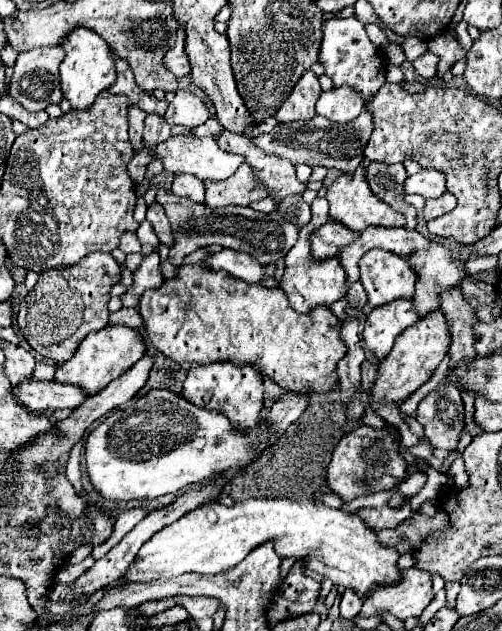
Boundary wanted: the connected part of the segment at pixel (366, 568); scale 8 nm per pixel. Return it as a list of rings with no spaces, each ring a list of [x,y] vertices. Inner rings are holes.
[[[249,498],[235,502],[231,508],[219,502],[205,504],[149,538],[125,578],[149,582],[185,572],[219,574],[237,566],[251,550],[265,542],[273,542],[279,558],[293,556],[303,560],[307,568],[327,576],[335,586],[341,584],[353,590],[359,598],[367,598],[371,590],[401,580],[401,570],[397,568],[399,552],[393,546],[383,546],[377,540],[377,532],[367,528],[359,516],[315,504],[313,500],[293,502],[287,498]]]

